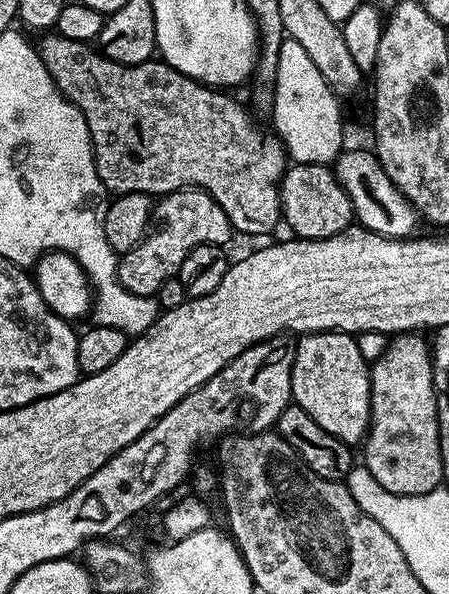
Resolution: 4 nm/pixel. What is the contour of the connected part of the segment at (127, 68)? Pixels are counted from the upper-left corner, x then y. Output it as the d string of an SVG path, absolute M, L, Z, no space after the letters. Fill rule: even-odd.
M48 33L38 43L40 58L44 60L46 69L54 81L58 90L79 109L84 112L88 122L88 136L92 138L92 152L96 158L96 172L102 181L105 192L113 196L125 195L126 193L146 193L153 197L163 197L172 191L183 191L185 189L199 189L205 191L218 205L222 205L222 213L230 221L233 232L244 235L268 235L276 226L281 226L282 216L280 213L280 180L284 178L286 170L286 152L283 143L275 134L263 131L258 124L252 123L248 111L236 99L231 99L231 94L220 89L205 87L197 79L186 77L178 73L169 63L163 61L149 61L138 65L121 65L100 54L95 46L82 41L70 41L70 37L62 37L58 33Z

